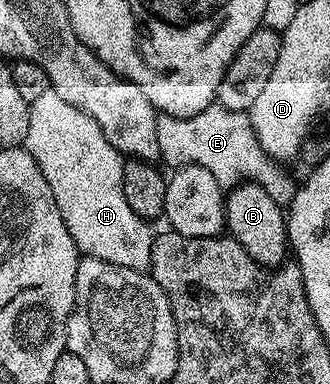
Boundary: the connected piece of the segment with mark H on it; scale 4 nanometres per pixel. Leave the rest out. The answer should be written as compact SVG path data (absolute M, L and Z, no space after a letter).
M51 89L42 93L42 97L30 103L28 108L30 129L26 132L23 148L30 153L30 157L34 157L38 169L42 169L42 177L46 177L50 193L54 193L58 213L62 213L62 221L66 221L66 229L70 229L70 237L74 237L76 248L84 255L110 261L112 265L147 272L152 266L153 224L138 217L138 213L130 209L126 193L122 193L125 156L118 149L114 149L110 141L106 141L106 133L98 129L98 121L94 121L94 117L86 117L82 109L70 105L70 101L58 97L58 93Z

